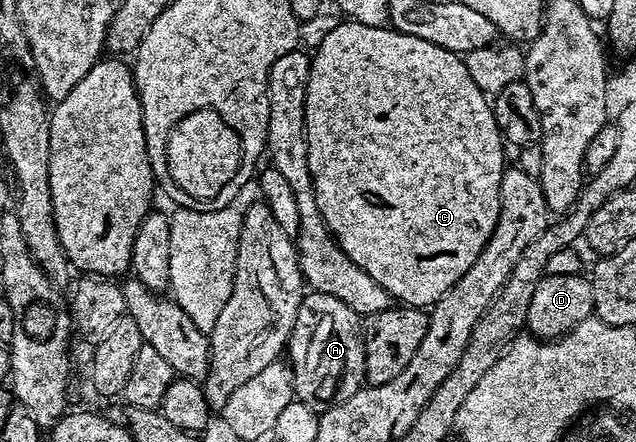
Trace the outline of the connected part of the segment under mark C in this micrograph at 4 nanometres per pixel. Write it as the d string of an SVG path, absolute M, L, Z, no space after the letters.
M350 19L340 22L313 49L305 93L309 171L315 184L317 207L345 255L353 259L353 263L357 263L365 275L377 279L377 283L389 291L392 299L405 305L430 307L441 299L441 295L445 295L445 291L449 291L449 287L457 283L457 279L461 279L461 275L465 275L465 271L469 271L469 267L473 267L477 255L481 255L485 243L489 243L493 227L497 227L497 215L501 207L501 179L505 168L505 142L495 122L495 110L488 94L477 87L477 83L473 83L473 75L469 75L466 60L460 54L450 53L445 51L445 47L425 43L425 39L405 35L390 27L369 27Z

